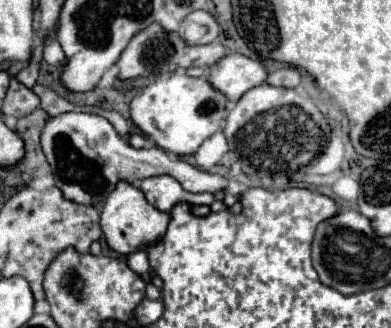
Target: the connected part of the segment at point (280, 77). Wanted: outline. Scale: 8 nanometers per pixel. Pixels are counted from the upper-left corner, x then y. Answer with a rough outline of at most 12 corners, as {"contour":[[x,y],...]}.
{"contour":[[299,68],[269,74],[267,84],[295,88],[301,82]]}

